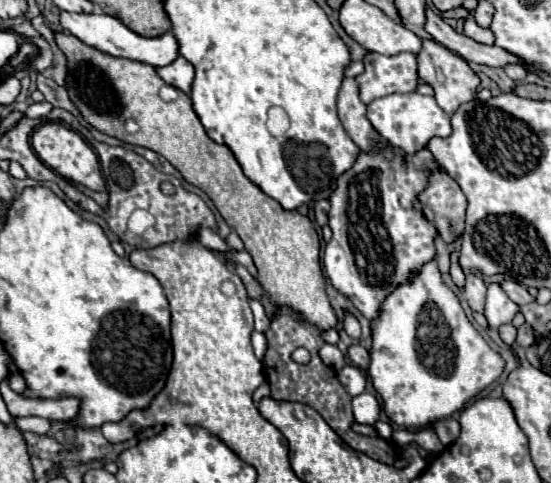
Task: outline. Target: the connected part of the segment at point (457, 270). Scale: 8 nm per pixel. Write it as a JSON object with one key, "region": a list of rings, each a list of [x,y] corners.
{"region":[[[453,251],[451,254],[451,266],[450,266],[450,276],[452,281],[460,288],[463,289],[465,285],[465,273],[462,268],[459,266],[458,259],[459,259],[460,252]]]}

